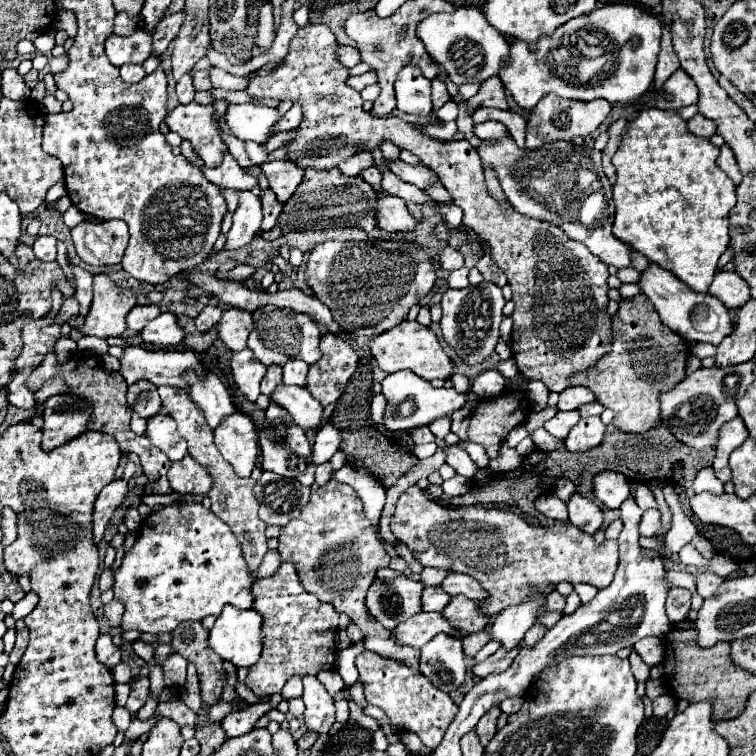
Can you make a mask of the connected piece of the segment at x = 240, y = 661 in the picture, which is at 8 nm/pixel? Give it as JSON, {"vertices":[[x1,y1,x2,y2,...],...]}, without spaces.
{"vertices":[[224,605,214,627,208,633,208,647,224,661,232,661,236,667,250,667,258,661,262,651,260,641,262,615,256,609,236,609,234,605]]}

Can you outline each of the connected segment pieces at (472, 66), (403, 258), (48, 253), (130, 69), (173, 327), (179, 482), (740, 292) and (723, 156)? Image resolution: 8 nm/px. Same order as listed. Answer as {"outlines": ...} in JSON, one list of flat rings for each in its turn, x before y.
{"outlines":[[[458,7,452,13,436,13,424,19,416,29,418,39,434,61,438,61,448,77,460,83,482,83,492,75,498,75,500,63,508,57,508,39,498,33,476,7]],[[324,241,308,259,306,281,314,295,332,309,332,317,346,333,380,335,402,323,412,305,424,299,436,281,426,251,392,241]],[[50,235,38,237,36,243,32,245,32,249,40,261,54,261,56,259,56,239]],[[122,65,120,67,120,77,124,83,138,83,144,77,144,69,142,65]],[[166,311,158,315,154,321,150,321,144,331,140,333,142,341,156,345,156,347,174,347,180,345,184,339,184,331,176,323,176,315]],[[184,455,184,459,174,461,170,465,168,481,176,493,192,495,206,495,212,485,212,477,208,475,208,471,198,465,190,455]],[[730,271,716,273,708,293,718,297,728,307,742,307,750,301,750,285,738,273]],[[724,143,722,147,720,147,720,155,718,155,718,167,738,185,740,183,740,171,738,171,738,165,736,165,736,159,734,159,734,153,732,153,732,149]]]}

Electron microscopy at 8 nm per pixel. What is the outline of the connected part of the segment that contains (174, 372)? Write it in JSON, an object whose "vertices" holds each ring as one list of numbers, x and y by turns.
{"vertices":[[130,345,124,347,120,357,120,375,128,385,148,379,154,385,184,387,184,381,180,381,180,373,184,369,196,369,196,373,206,371,194,351,146,351]]}

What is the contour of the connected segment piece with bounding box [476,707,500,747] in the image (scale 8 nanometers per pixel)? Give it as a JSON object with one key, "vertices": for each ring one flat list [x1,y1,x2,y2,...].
{"vertices":[[492,707,492,709,478,721,478,725,476,725,476,735,478,735,480,743,482,743,482,747,486,747,486,745,490,743,490,739,494,737,498,715,500,715,500,707]]}

